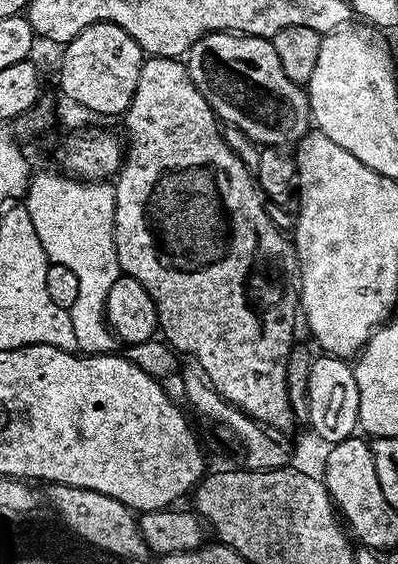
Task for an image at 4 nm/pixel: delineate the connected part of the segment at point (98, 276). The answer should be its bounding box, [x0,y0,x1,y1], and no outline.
[25,173,121,356]

